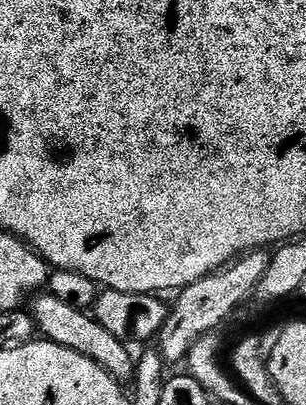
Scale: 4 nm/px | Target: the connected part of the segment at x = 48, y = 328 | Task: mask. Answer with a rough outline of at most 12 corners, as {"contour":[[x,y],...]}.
{"contour":[[43,292],[30,303],[36,331],[76,350],[120,384],[137,358],[88,311]]}

